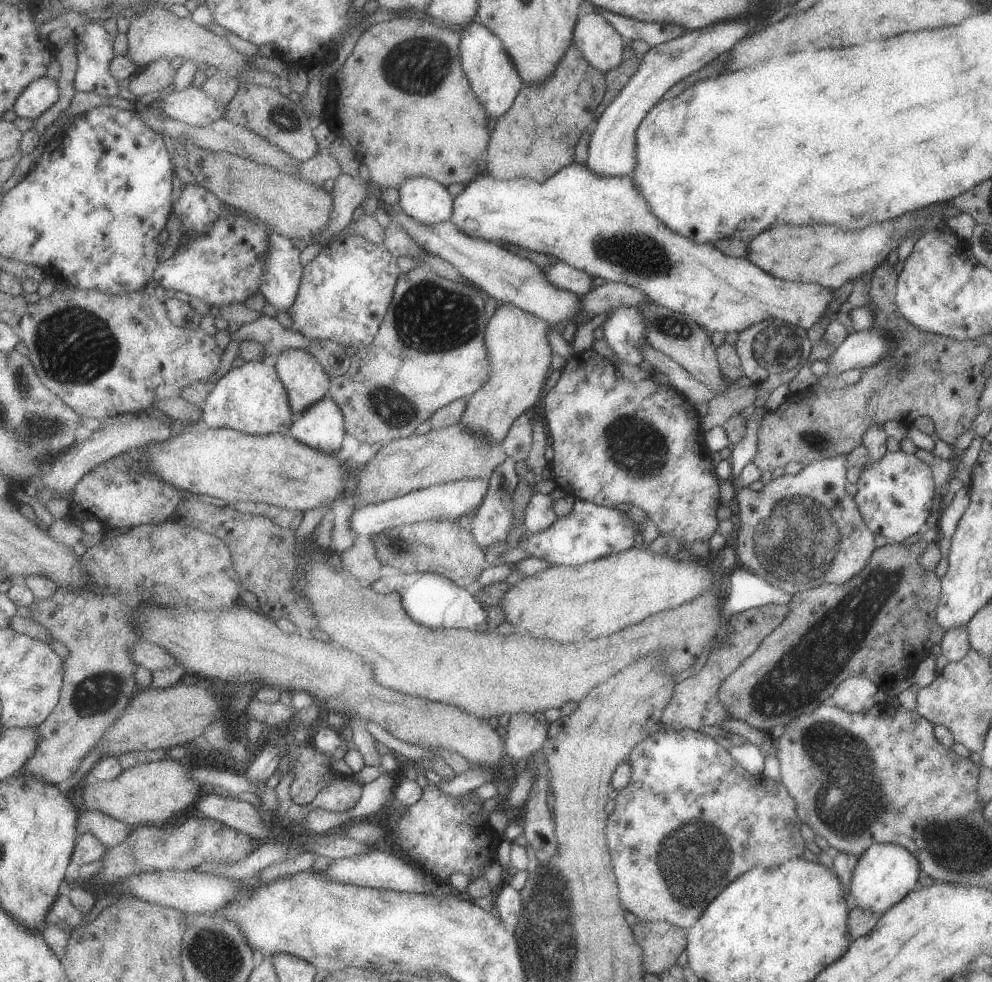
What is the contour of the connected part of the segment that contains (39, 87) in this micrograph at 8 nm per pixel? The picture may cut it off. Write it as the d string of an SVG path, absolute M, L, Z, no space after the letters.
M43 77L31 83L29 87L19 96L13 110L18 116L35 120L43 112L50 110L54 104L59 102L61 92L57 81Z

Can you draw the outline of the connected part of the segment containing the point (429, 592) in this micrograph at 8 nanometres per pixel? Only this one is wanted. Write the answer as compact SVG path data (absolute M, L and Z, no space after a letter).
M417 571L414 573L400 572L397 575L381 577L370 585L378 593L401 595L406 611L416 623L432 629L469 629L485 631L489 628L490 609L477 599L474 593L459 586L446 576L437 573Z

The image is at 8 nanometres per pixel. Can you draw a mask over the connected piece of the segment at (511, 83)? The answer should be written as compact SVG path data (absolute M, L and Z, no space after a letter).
M475 20L463 28L460 53L463 68L488 115L497 118L504 115L513 106L525 83L506 44L486 24Z

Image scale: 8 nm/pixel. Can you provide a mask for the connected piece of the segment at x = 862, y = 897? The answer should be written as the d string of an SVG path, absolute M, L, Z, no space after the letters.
M873 843L870 847L867 847L867 850L863 851L856 862L846 892L851 893L854 898L853 906L869 909L881 916L892 904L899 902L909 891L913 891L917 887L919 870L917 859L906 848L893 843Z

